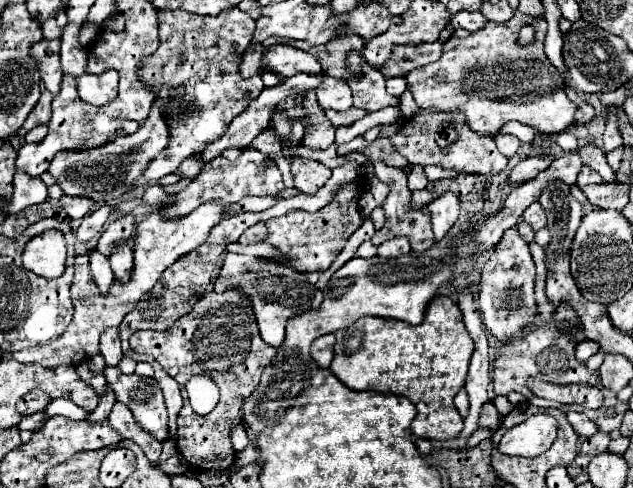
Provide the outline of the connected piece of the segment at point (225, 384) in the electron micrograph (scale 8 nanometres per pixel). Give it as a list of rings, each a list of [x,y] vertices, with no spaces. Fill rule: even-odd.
[[[230,290],[224,294],[204,294],[192,308],[192,312],[176,320],[172,328],[164,332],[134,332],[134,336],[130,338],[130,348],[140,354],[154,356],[154,360],[180,384],[184,406],[178,416],[176,446],[182,458],[194,470],[230,470],[234,464],[230,430],[232,426],[242,422],[242,400],[250,396],[250,392],[258,386],[262,368],[270,364],[276,352],[260,338],[250,298],[240,290]],[[194,374],[208,374],[220,388],[220,402],[216,404],[212,414],[200,416],[188,404],[184,384]]]

